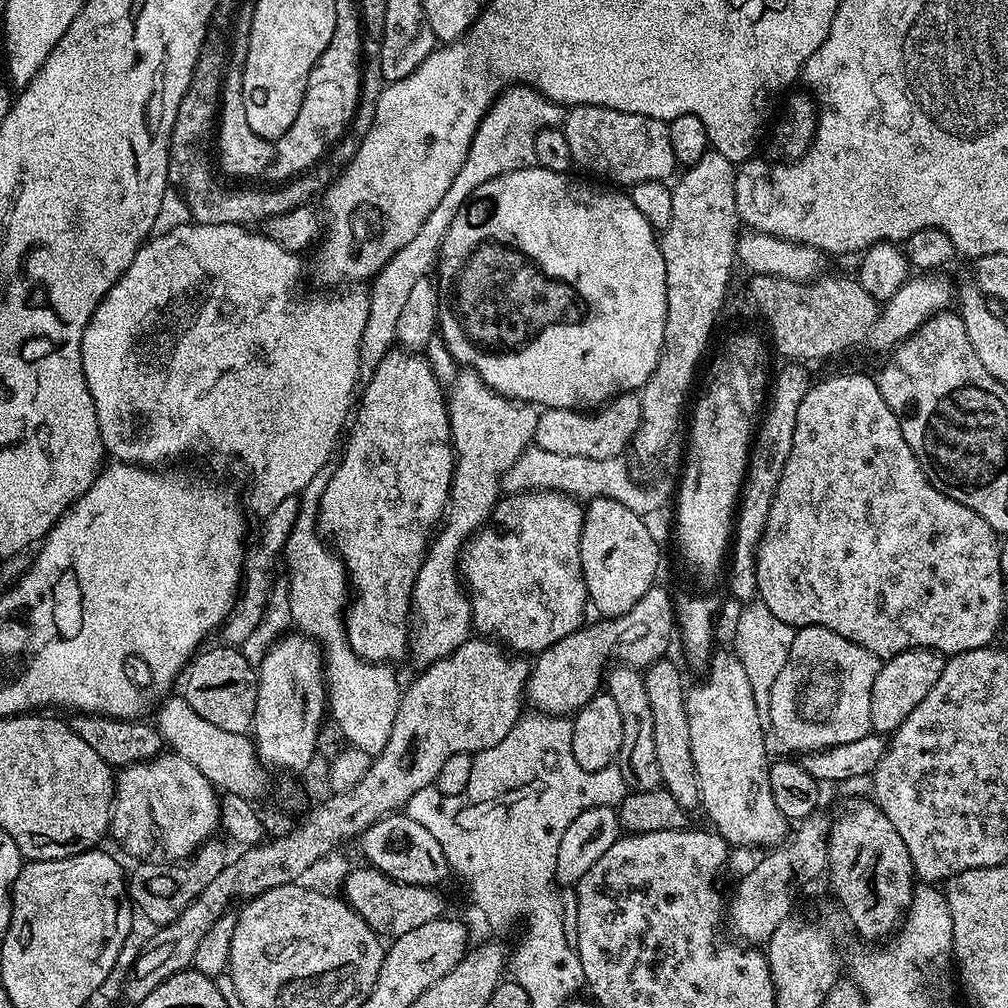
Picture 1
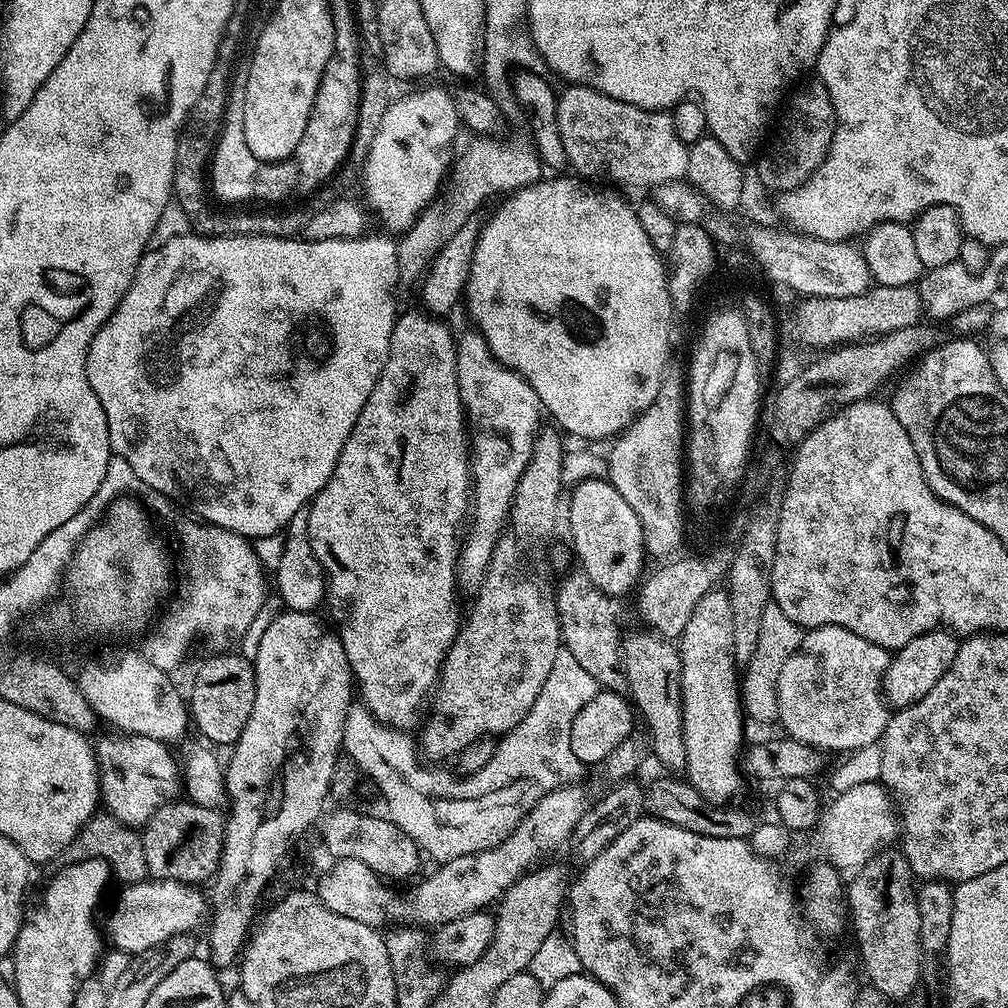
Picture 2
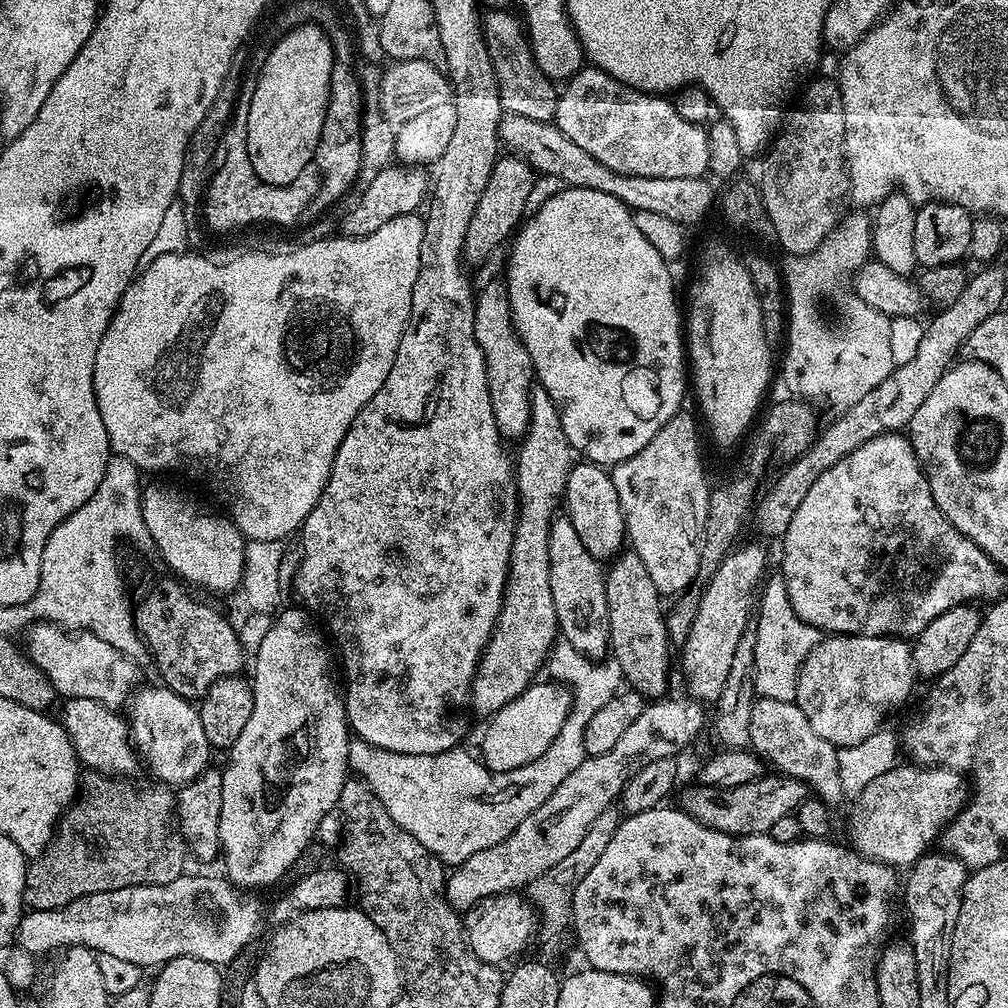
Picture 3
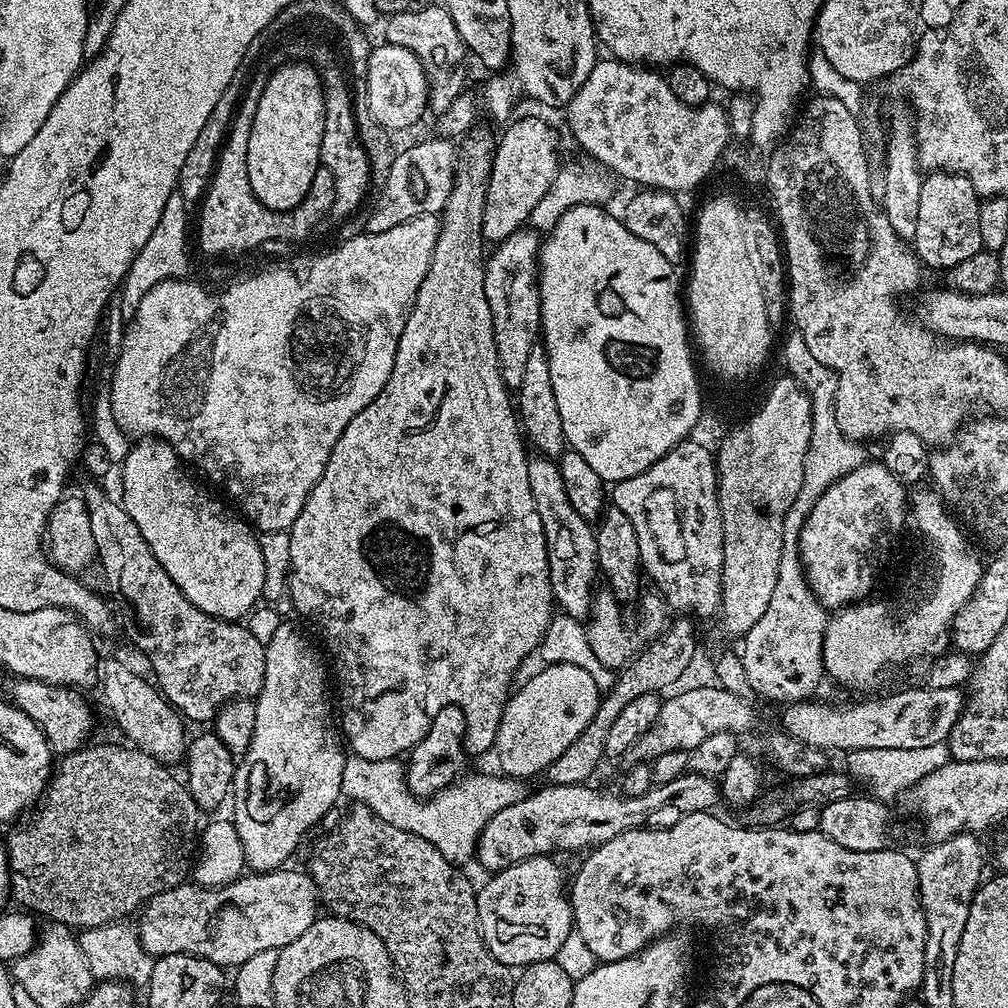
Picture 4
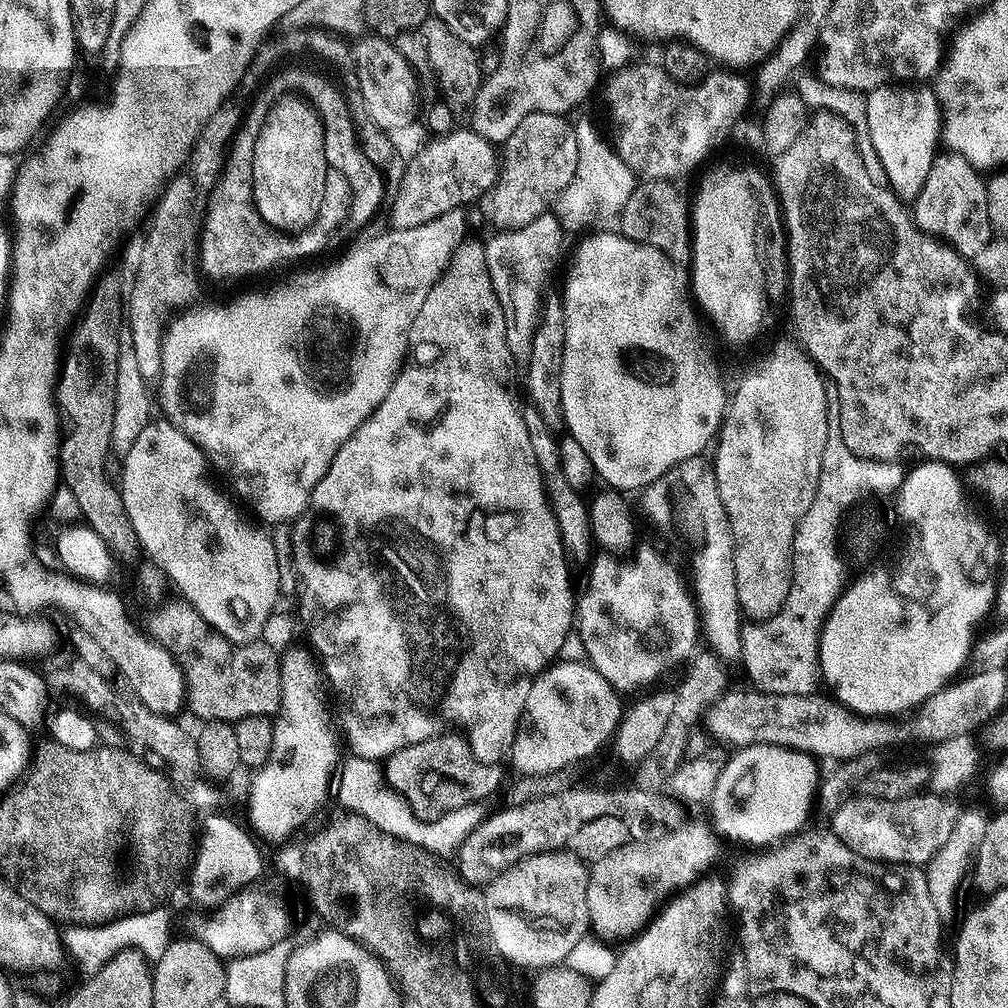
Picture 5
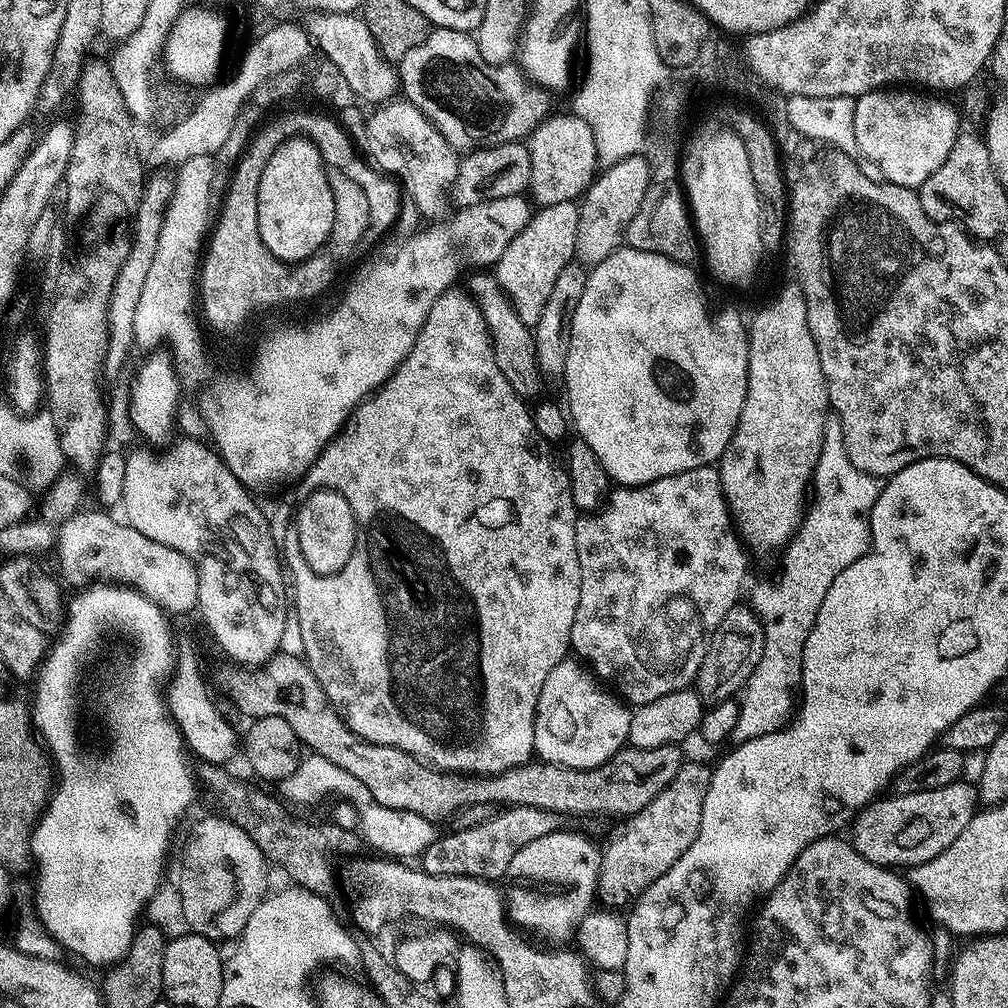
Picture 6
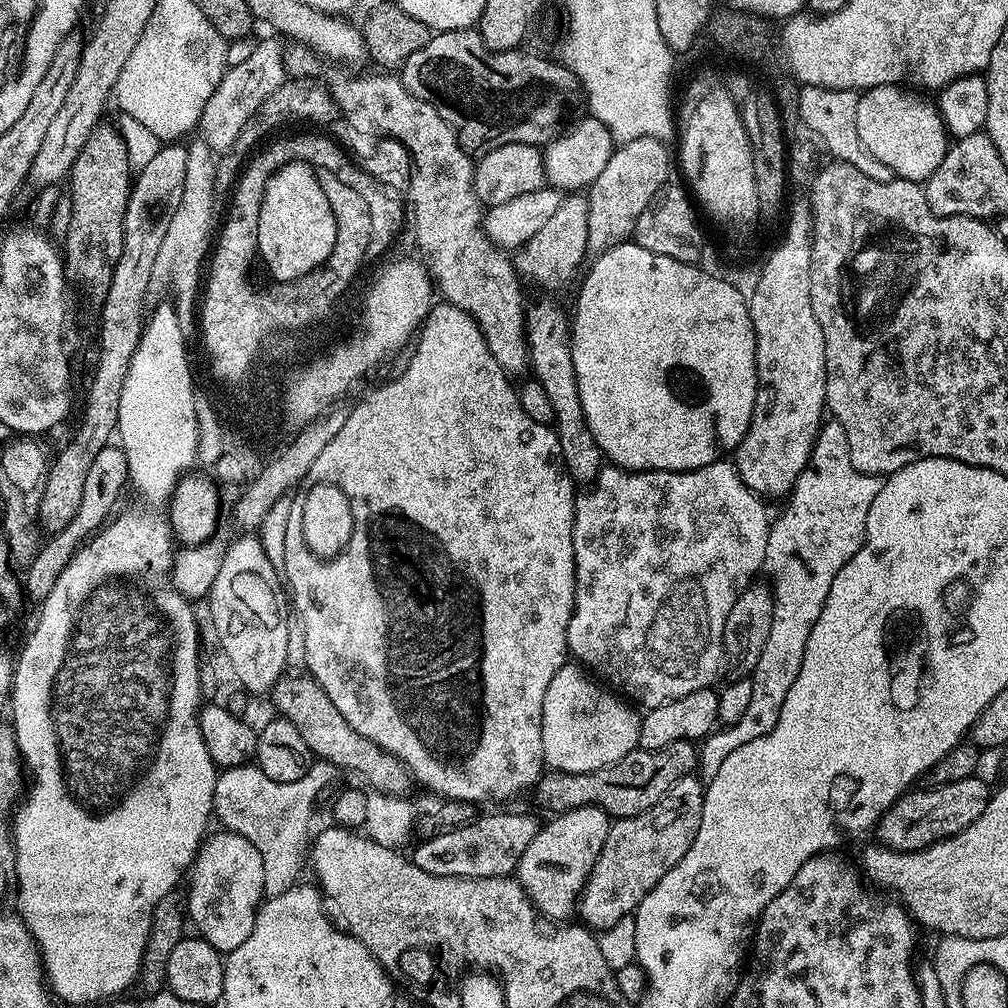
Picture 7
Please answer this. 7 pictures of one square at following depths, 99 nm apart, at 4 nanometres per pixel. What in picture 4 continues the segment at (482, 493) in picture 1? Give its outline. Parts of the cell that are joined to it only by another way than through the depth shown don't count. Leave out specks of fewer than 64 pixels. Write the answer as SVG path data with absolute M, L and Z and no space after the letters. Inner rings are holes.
M521 230L510 234L506 240L499 241L491 249L484 265L484 289L486 302L490 302L490 312L494 322L494 342L498 350L498 362L502 370L504 385L509 390L519 390L522 386L522 373L530 354L537 351L540 326L540 285L538 283L538 257L540 255L541 237L532 230Z

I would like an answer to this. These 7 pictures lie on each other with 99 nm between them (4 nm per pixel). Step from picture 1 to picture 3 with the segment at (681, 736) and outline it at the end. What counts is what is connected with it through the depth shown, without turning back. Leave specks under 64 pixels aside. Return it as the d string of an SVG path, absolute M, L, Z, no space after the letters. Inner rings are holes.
M631 550L621 551L607 565L604 582L611 655L618 662L625 681L641 696L663 697L668 688L668 659L674 648L668 639L665 609L660 609L662 597L658 586L654 586L642 558Z

